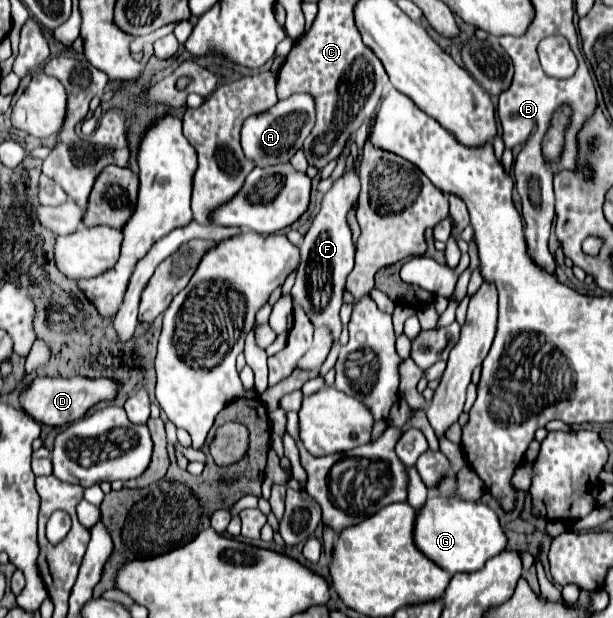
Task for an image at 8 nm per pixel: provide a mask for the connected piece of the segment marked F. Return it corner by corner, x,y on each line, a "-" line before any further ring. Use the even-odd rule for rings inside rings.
349,168
333,182
329,192
325,192
321,200
321,210
313,218
313,224
299,246
301,260
299,260
297,280
291,290
293,300
305,308
307,316
315,326
331,328
333,340
339,340
339,334
341,334
339,308
343,304
345,280
353,270
355,246
353,246
349,222
347,222
347,214
355,206
357,196
359,196
359,176
355,168

